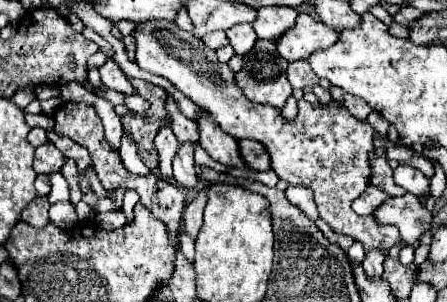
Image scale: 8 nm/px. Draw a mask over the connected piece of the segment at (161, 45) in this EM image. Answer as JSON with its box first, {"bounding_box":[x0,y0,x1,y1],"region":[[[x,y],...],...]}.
{"bounding_box":[134,20,401,256],"region":[[[148,20],[136,24],[134,44],[136,64],[140,68],[170,80],[194,104],[208,110],[226,134],[236,140],[248,138],[260,142],[270,156],[270,168],[280,180],[290,186],[308,186],[314,192],[320,218],[334,232],[348,234],[356,242],[362,242],[366,252],[378,248],[384,256],[388,256],[390,248],[401,242],[395,226],[376,226],[372,216],[358,216],[350,208],[352,198],[358,198],[368,186],[368,156],[374,152],[372,138],[376,138],[376,130],[368,122],[356,120],[336,100],[326,106],[312,106],[304,98],[298,102],[296,118],[284,120],[278,108],[244,98],[244,92],[236,86],[232,68],[218,62],[216,50],[208,48],[200,38],[180,30],[176,22]]]}

